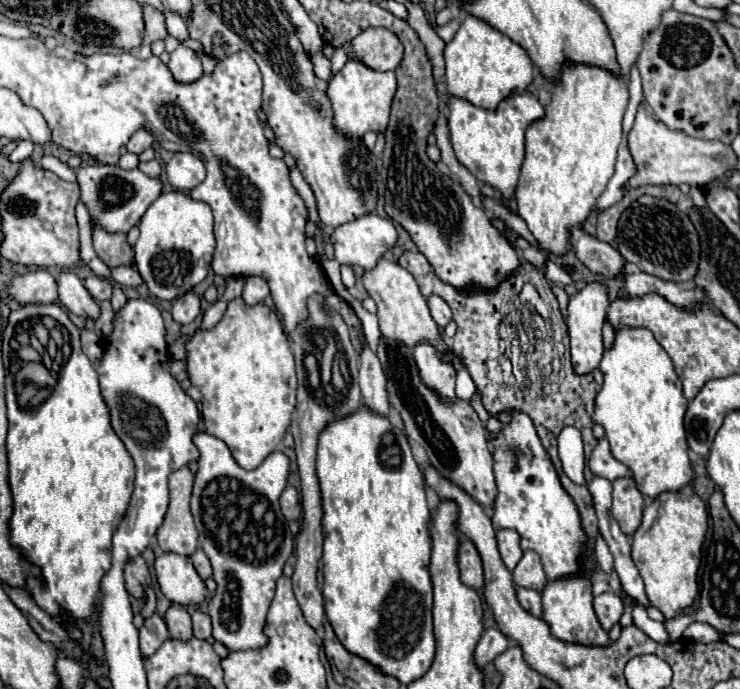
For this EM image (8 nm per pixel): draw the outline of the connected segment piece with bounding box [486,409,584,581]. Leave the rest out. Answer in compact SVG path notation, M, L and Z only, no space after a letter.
M512 409L510 415L512 421L506 425L494 415L490 415L486 421L486 431L490 435L488 445L492 445L494 477L498 487L490 517L492 525L494 529L516 529L522 549L530 549L540 555L544 573L550 581L558 579L560 575L572 575L580 571L578 555L584 551L580 515L576 515L576 505L572 499L568 499L564 487L560 487L556 469L540 443L532 419L516 409Z

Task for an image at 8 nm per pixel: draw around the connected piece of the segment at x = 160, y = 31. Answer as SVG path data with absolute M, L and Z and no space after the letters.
M142 5L144 7L144 21L146 21L146 37L150 41L160 41L166 39L166 23L164 23L164 13L160 13L158 9L150 7L150 5Z

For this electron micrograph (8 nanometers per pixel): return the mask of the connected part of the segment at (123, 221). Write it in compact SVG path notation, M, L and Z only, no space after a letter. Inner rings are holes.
M92 165L82 167L76 173L80 185L80 201L86 205L92 223L106 233L128 233L162 193L160 179L152 179L140 169L122 171L116 165Z

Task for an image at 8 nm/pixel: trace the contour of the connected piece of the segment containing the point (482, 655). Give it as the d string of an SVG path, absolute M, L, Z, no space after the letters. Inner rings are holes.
M496 627L486 629L482 635L478 647L476 647L476 665L486 667L490 661L494 661L500 653L504 653L510 645L510 639Z

